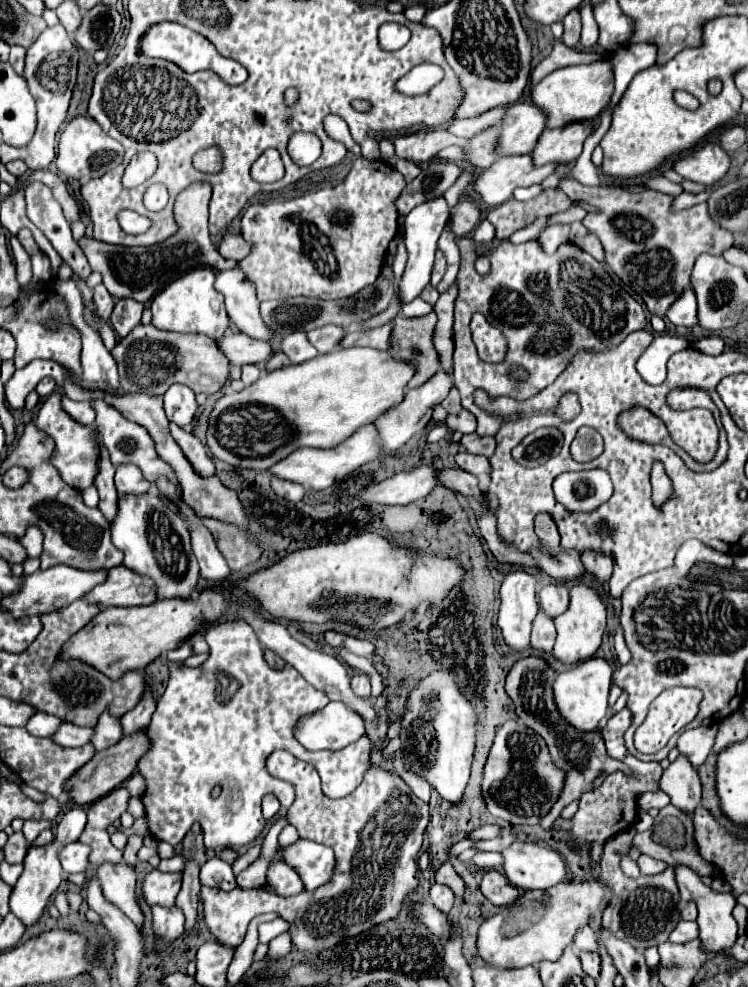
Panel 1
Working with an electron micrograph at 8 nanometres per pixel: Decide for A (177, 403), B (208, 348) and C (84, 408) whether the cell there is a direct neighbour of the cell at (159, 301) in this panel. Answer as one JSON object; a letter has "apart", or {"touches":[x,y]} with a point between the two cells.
{"A":"apart","B":{"touches":[184,333]},"C":"apart"}

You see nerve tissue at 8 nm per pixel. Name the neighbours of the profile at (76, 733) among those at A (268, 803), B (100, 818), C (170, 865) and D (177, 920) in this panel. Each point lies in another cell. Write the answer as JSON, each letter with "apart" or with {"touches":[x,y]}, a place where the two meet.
{"A":"apart","B":"apart","C":"apart","D":"apart"}

